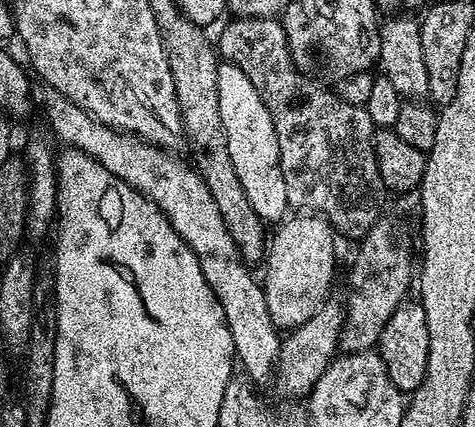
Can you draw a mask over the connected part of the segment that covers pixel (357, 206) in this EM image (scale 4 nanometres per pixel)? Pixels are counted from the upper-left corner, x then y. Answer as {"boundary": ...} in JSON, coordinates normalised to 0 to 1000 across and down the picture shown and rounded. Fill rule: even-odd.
{"boundary":[[[493,40],[491,52],[482,52],[465,70],[465,91],[455,91],[453,108],[461,119],[463,133],[472,143],[495,150],[503,159],[512,159],[512,169],[520,178],[520,187],[528,187],[528,197],[537,197],[537,206],[545,215],[545,225],[554,234],[554,244],[562,244],[562,262],[571,262],[571,281],[579,290],[579,314],[587,328],[587,375],[596,393],[596,431],[604,431],[604,468],[608,471],[611,494],[648,496],[665,501],[674,508],[693,513],[695,529],[712,550],[718,548],[726,557],[745,557],[758,562],[766,557],[773,543],[781,543],[781,534],[806,506],[802,480],[811,473],[811,454],[815,457],[815,417],[802,396],[798,377],[798,351],[789,340],[789,314],[785,323],[785,304],[789,290],[781,281],[781,272],[771,262],[766,248],[749,248],[747,244],[731,244],[731,234],[718,230],[716,218],[691,211],[684,201],[674,201],[665,192],[665,180],[653,178],[644,166],[625,157],[617,145],[617,133],[608,119],[604,103],[604,75],[600,61],[581,40],[571,42],[503,42]]]}

